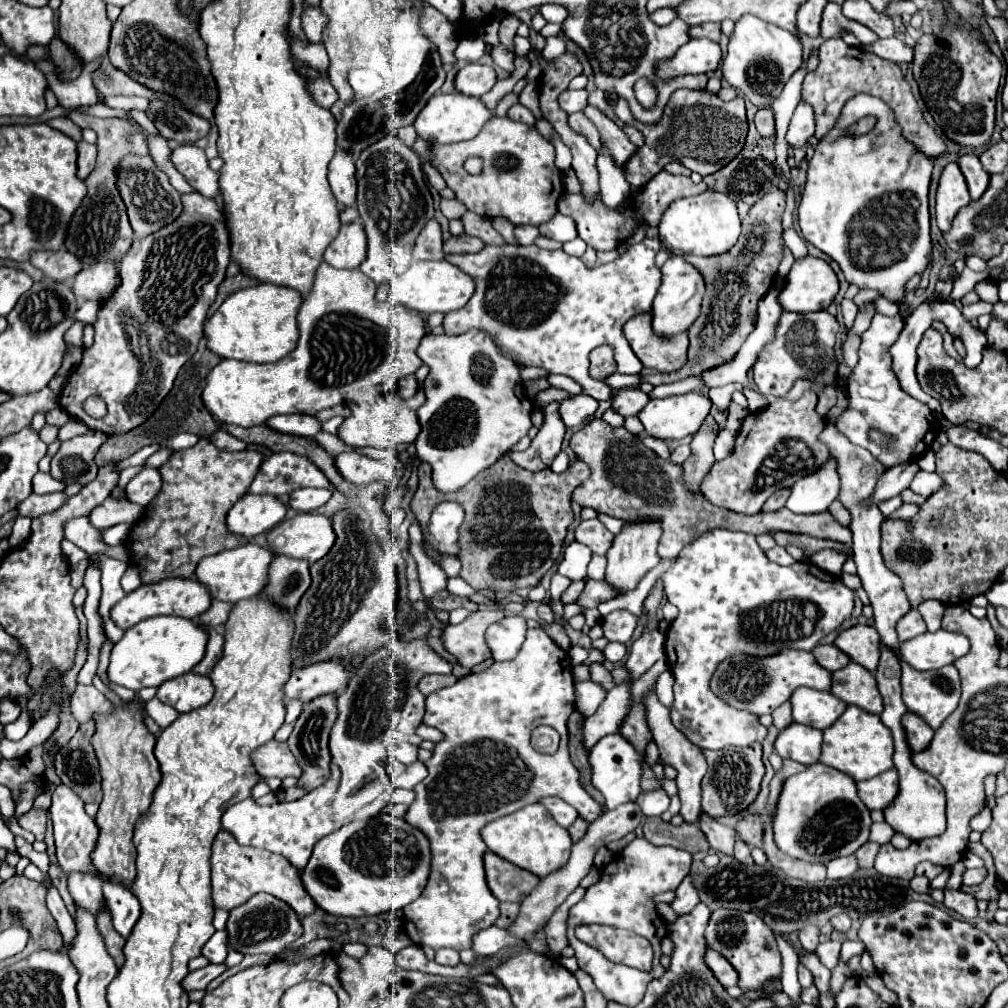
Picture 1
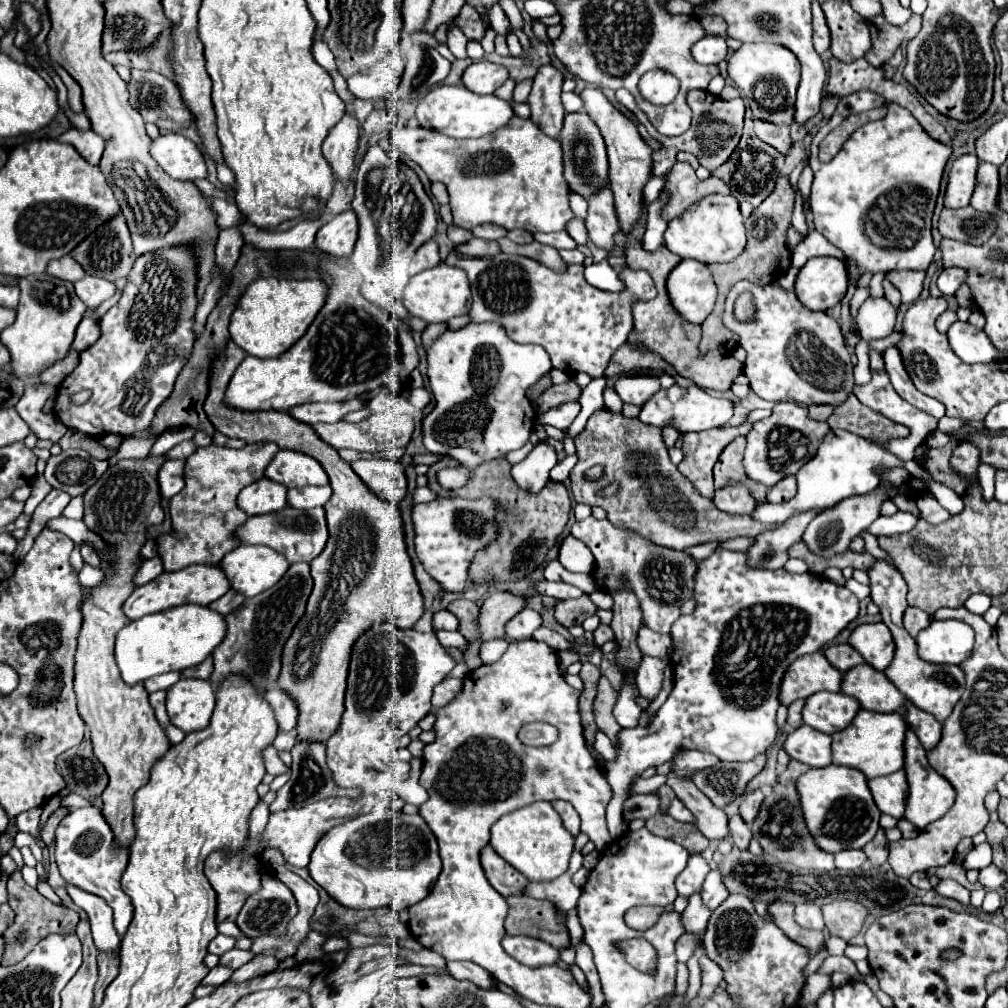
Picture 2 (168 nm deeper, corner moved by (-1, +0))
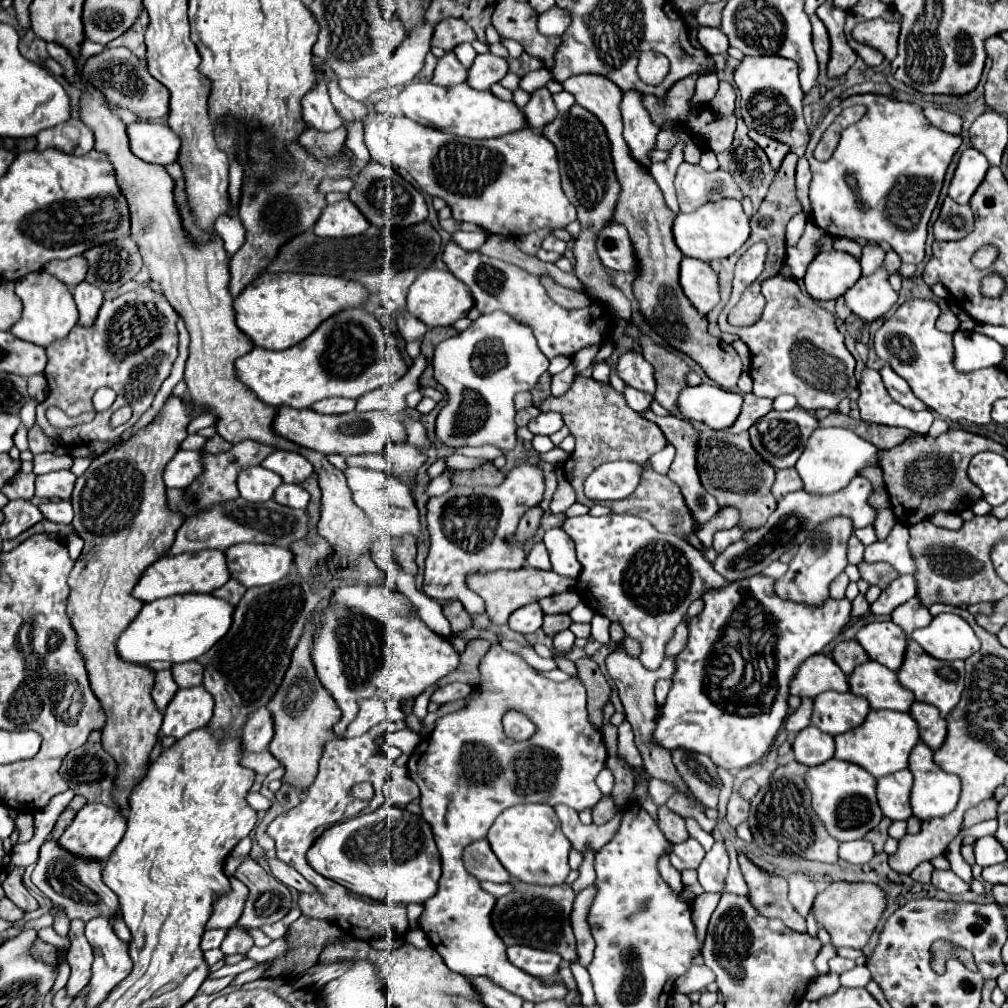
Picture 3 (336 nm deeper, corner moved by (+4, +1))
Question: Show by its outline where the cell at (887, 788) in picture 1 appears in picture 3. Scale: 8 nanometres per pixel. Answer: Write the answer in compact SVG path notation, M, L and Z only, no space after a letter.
M901 769L893 775L877 779L877 801L885 817L889 819L909 819L909 791L913 785L913 775L909 769Z

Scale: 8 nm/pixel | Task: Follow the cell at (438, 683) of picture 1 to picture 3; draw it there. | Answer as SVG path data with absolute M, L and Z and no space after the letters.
M449 683L445 687L439 687L433 695L431 701L437 705L445 705L445 703L453 703L463 699L463 695L467 697L471 693L471 685L463 685L463 683Z

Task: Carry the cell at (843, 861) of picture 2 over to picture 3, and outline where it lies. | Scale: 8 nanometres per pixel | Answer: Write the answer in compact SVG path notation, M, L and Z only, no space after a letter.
M847 841L839 845L839 859L853 863L853 865L861 865L867 863L873 857L873 845L869 841Z

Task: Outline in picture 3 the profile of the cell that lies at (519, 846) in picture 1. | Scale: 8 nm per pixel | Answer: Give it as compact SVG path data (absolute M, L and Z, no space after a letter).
M529 803L529 805L515 805L505 809L493 823L487 833L487 841L503 863L503 867L511 873L511 877L533 883L533 885L561 885L569 875L567 855L571 843L565 839L559 819L551 805L545 803Z

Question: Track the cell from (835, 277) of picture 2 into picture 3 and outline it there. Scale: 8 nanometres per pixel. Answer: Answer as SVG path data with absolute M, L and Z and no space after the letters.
M823 251L819 253L803 277L807 293L815 301L837 299L861 277L859 261L843 251Z

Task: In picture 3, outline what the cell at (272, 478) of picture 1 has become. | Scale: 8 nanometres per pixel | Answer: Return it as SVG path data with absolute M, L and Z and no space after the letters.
M273 451L263 463L265 469L277 473L285 483L303 483L313 475L313 465L295 451Z

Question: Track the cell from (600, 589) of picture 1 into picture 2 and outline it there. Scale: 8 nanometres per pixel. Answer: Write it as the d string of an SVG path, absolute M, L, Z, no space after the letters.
M584 594L582 598L576 598L576 600L562 600L562 602L558 602L556 608L554 608L554 618L564 628L570 628L574 624L582 624L594 612L596 612L594 602Z

